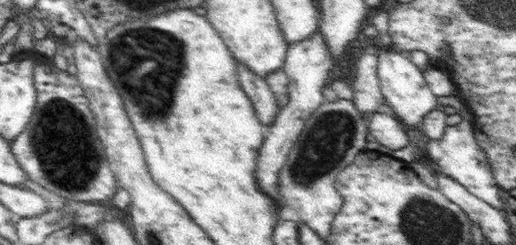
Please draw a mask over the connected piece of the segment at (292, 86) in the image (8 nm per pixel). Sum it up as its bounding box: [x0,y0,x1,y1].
[256,29,333,207]

